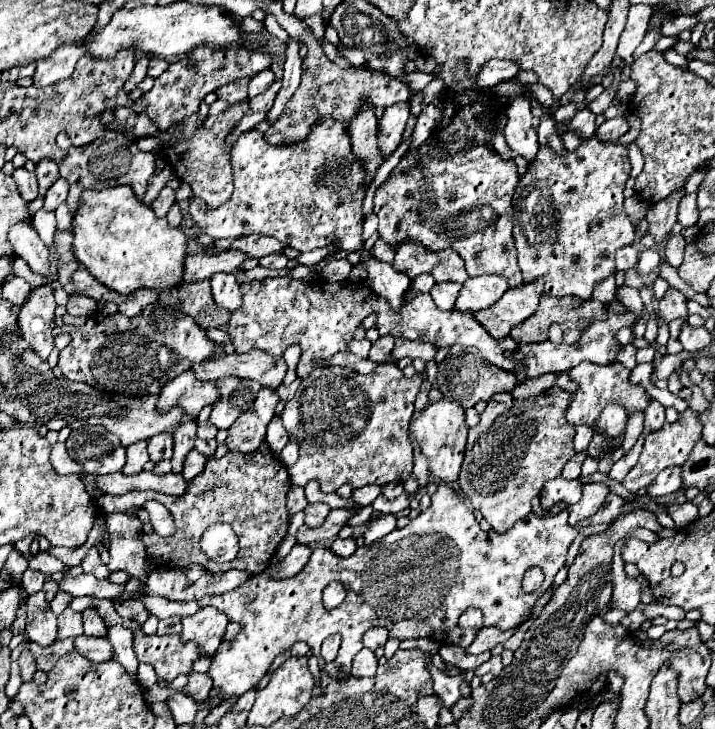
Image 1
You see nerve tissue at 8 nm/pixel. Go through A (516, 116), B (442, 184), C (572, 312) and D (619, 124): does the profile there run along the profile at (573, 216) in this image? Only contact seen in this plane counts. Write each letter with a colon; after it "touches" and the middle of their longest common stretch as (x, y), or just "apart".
A: touches (536, 153)
B: touches (512, 233)
C: touches (568, 295)
D: touches (604, 142)

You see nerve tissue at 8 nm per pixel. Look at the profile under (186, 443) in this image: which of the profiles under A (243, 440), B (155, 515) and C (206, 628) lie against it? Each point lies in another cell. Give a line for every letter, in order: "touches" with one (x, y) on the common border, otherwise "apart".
A: apart
B: apart
C: apart

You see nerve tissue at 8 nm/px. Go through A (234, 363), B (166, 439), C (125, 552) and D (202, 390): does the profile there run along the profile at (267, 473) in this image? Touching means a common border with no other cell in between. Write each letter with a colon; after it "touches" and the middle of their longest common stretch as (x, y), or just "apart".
A: apart
B: apart
C: touches (144, 545)
D: apart

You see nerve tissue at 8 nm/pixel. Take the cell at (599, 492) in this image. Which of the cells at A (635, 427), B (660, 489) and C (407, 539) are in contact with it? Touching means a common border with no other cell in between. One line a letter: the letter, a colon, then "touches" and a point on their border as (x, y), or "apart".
A: apart
B: apart
C: touches (568, 517)

